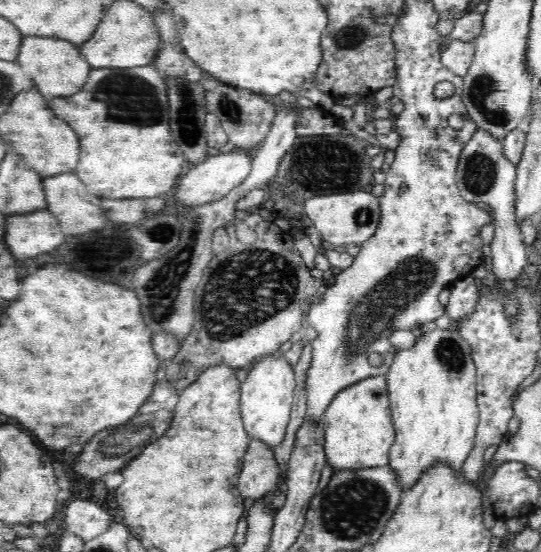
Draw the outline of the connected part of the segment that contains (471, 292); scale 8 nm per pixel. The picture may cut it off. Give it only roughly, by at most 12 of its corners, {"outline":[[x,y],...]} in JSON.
{"outline":[[471,274],[444,293],[446,314],[456,321],[475,310],[479,298]]}

